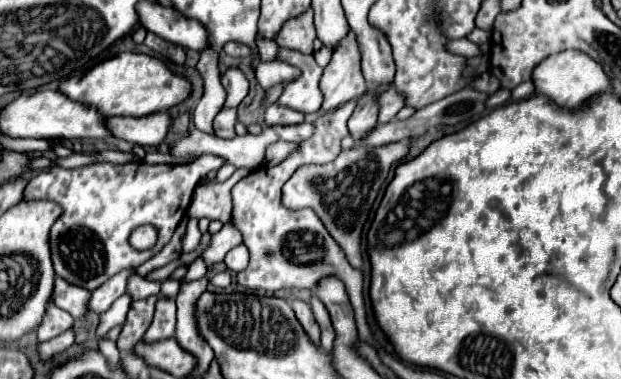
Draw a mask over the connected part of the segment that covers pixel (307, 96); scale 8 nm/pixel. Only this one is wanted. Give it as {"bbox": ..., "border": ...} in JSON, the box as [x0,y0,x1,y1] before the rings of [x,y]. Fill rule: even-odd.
{"bbox":[278,47,322,113],"border":[[[286,47],[278,49],[278,59],[280,59],[280,53],[282,53],[282,61],[298,67],[302,75],[284,87],[278,99],[278,105],[290,107],[300,113],[316,113],[322,105],[322,91],[318,87],[322,69],[316,65],[314,55],[302,55]]]}

